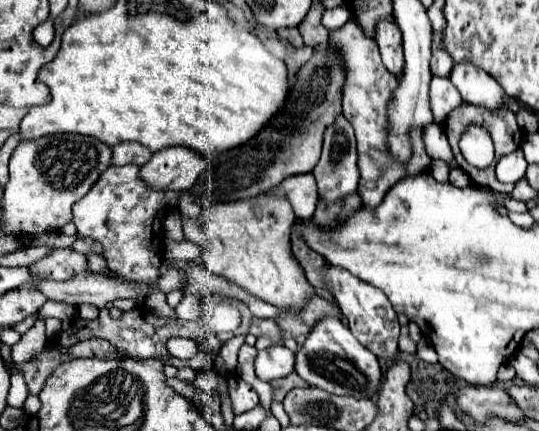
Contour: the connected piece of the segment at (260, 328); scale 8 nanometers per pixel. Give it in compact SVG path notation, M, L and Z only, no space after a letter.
M253 316L253 318L251 318L249 332L265 332L265 334L273 340L273 344L281 344L281 330L279 330L279 326L275 324L275 320L267 320L267 318L257 318L257 316Z

